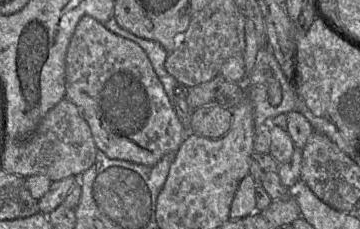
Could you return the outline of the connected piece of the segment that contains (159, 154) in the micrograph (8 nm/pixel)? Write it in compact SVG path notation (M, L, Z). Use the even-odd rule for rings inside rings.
M83 16L79 20L71 37L66 53L65 66L65 98L77 106L82 117L90 127L97 148L104 152L109 158L125 160L146 166L153 166L157 164L166 154L177 152L187 135L187 131L182 125L182 122L176 114L175 108L165 93L164 87L158 79L147 54L138 44L114 34L94 18L90 16Z

